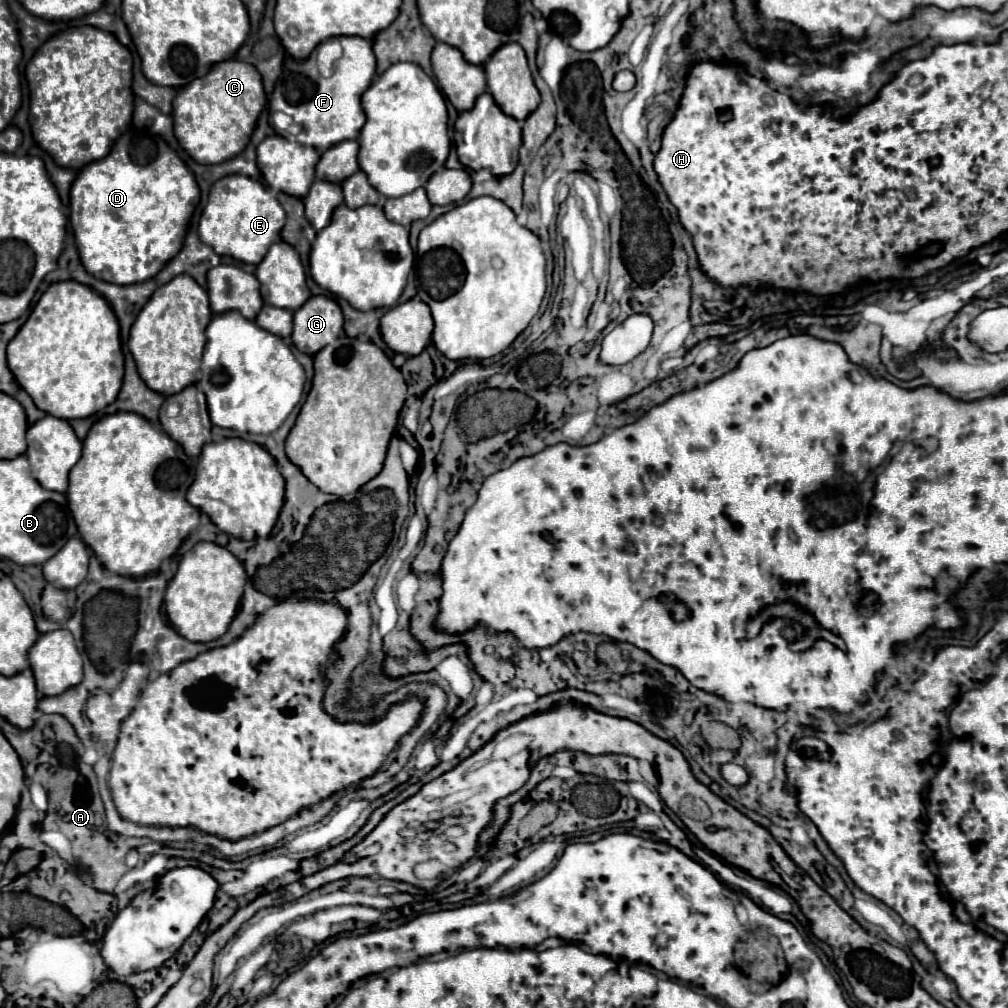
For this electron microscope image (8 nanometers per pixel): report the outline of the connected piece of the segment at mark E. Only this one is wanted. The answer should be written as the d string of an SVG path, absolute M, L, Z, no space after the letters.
M228 175L218 179L208 195L208 205L202 211L198 235L218 255L234 257L242 263L258 265L268 247L280 239L280 231L286 223L286 213L276 197L264 189L260 181L244 175Z

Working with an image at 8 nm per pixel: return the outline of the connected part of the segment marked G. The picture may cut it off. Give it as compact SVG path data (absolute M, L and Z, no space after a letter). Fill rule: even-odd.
M324 295L310 297L302 309L294 311L292 343L298 351L312 357L340 335L342 325L344 317L334 299Z

